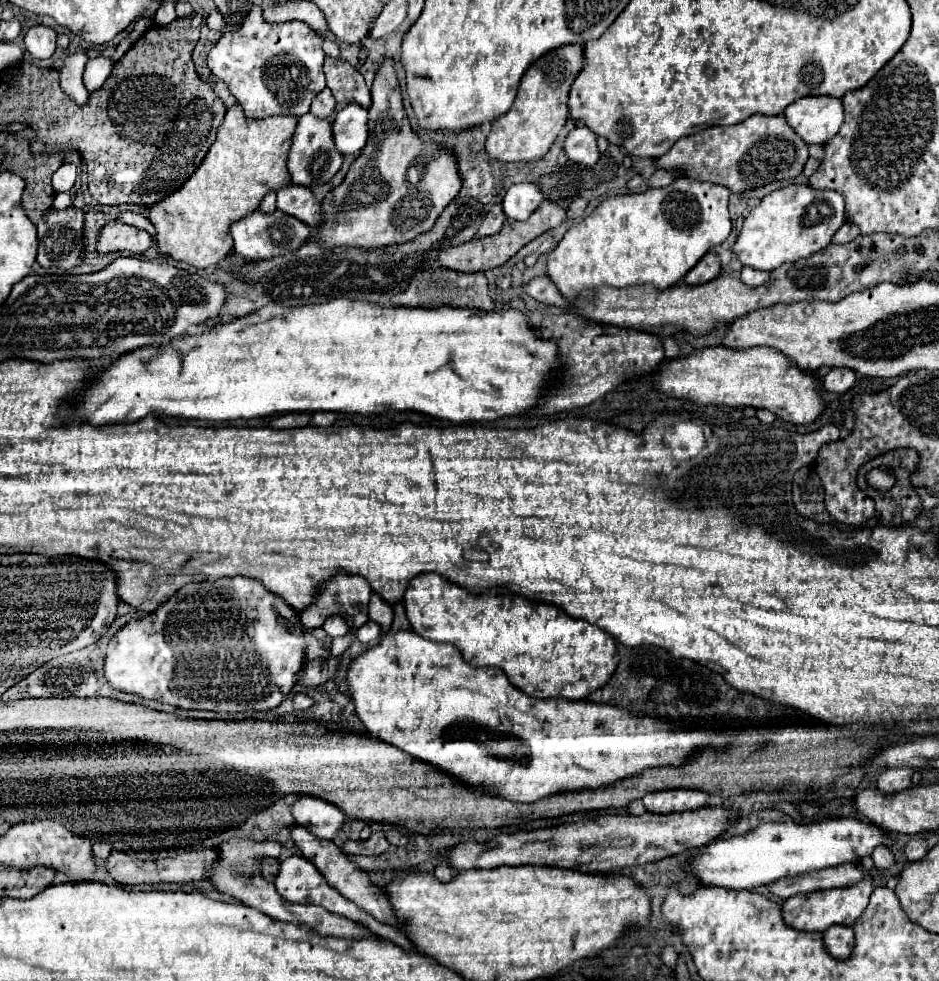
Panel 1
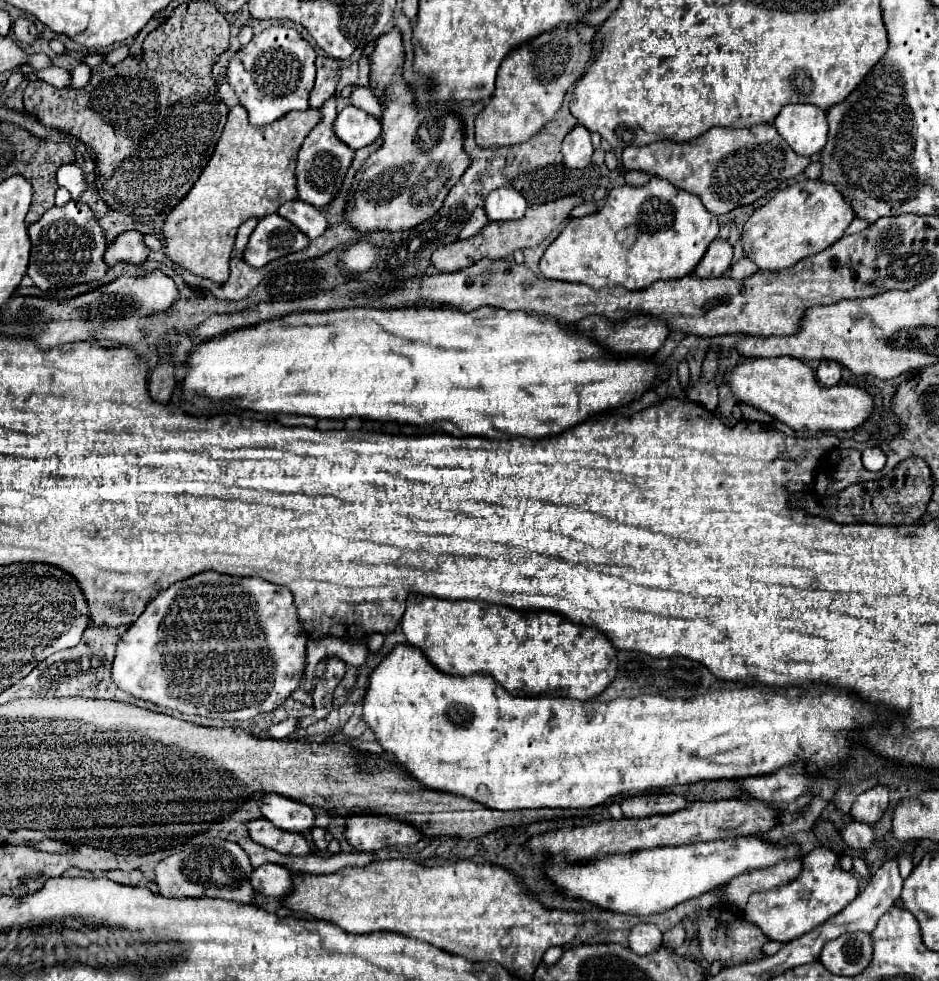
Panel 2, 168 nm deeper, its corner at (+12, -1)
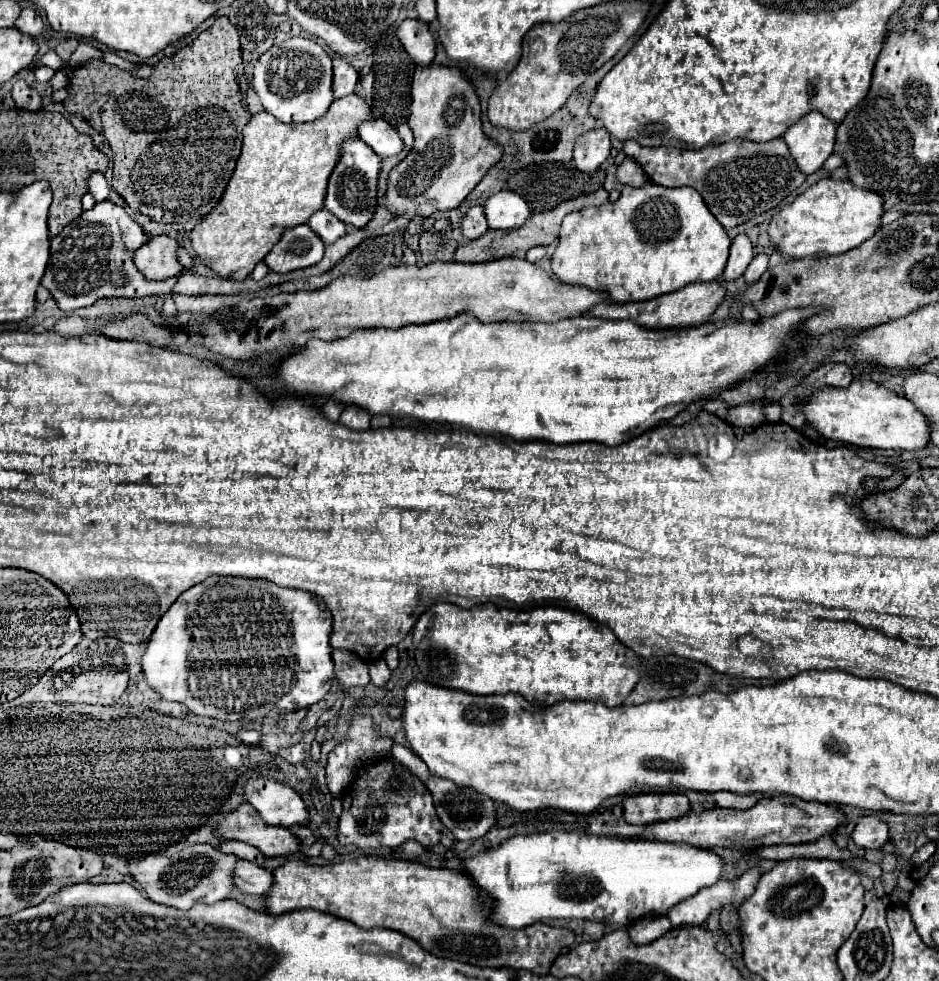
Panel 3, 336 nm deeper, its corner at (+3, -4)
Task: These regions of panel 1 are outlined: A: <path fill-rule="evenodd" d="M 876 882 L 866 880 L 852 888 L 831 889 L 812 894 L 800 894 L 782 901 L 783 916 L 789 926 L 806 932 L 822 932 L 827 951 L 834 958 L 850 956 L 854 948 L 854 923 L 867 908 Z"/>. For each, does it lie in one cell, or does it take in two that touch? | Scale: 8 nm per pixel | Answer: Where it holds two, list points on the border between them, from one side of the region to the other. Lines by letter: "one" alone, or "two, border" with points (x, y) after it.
A: two, border (853, 927), (843, 923), (835, 923), (822, 932)

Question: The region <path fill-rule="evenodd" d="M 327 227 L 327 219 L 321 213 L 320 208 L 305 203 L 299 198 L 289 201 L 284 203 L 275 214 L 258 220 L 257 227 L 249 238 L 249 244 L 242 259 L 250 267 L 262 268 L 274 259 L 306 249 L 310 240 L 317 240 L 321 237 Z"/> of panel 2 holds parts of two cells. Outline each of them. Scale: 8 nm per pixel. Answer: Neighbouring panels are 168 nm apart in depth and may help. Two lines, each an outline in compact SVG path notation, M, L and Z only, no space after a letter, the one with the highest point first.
M299 198L284 203L276 212L298 227L310 240L317 240L328 227L327 219L321 213L320 208L305 203Z
M277 212L258 220L243 258L250 267L262 268L270 261L306 249L310 239Z

